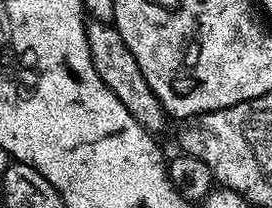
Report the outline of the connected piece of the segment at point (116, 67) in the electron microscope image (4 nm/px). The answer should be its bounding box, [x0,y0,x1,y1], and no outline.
[86,19,169,135]

